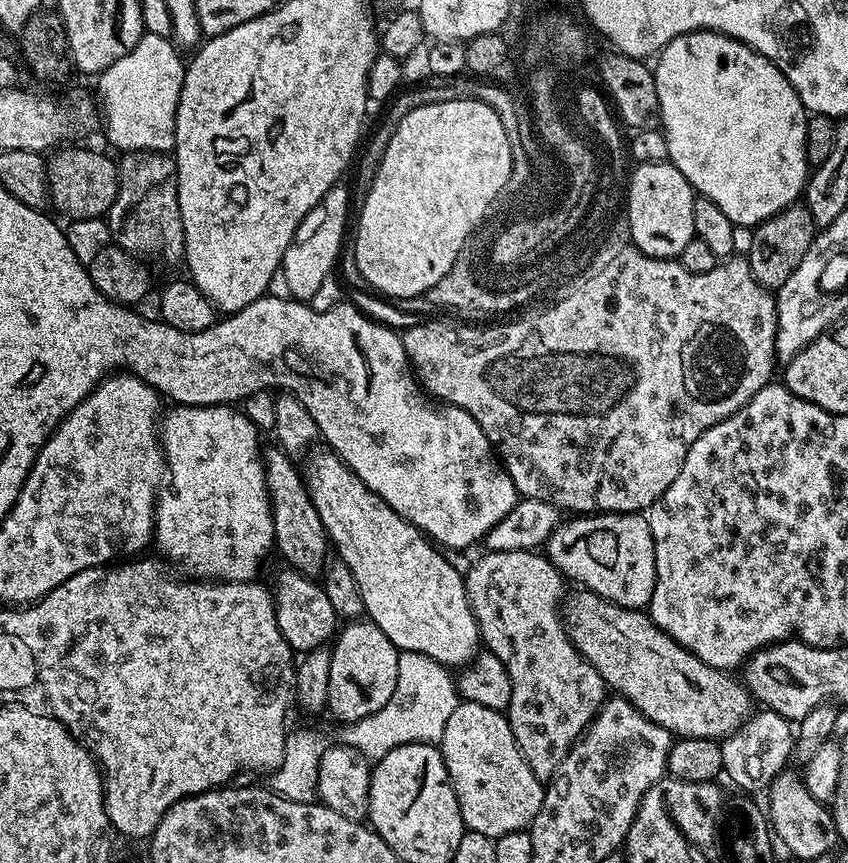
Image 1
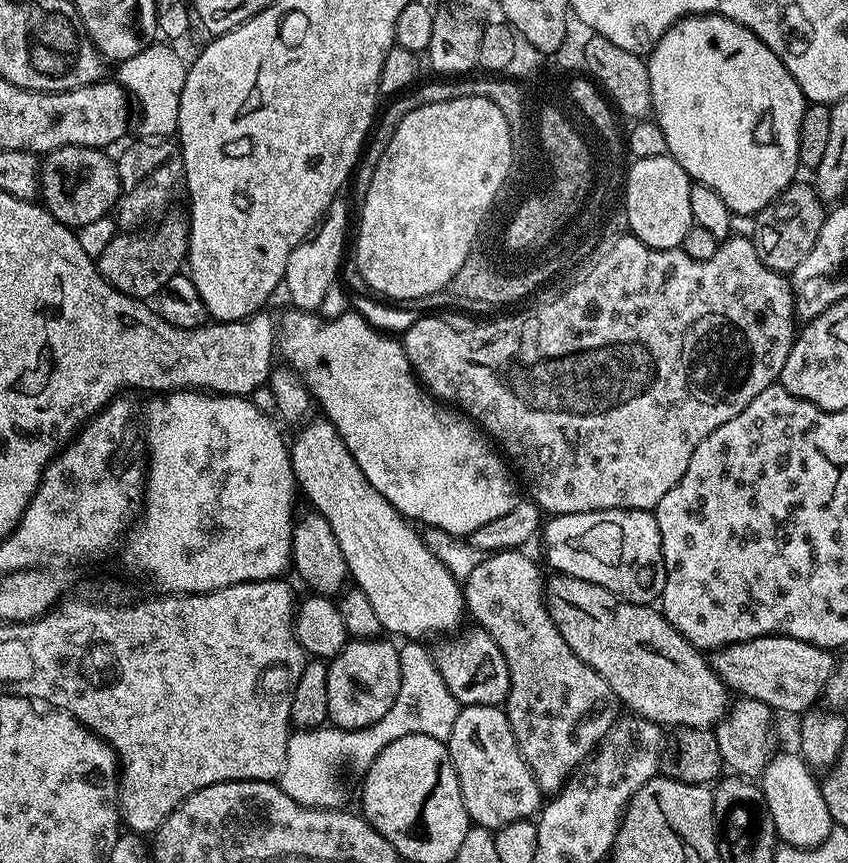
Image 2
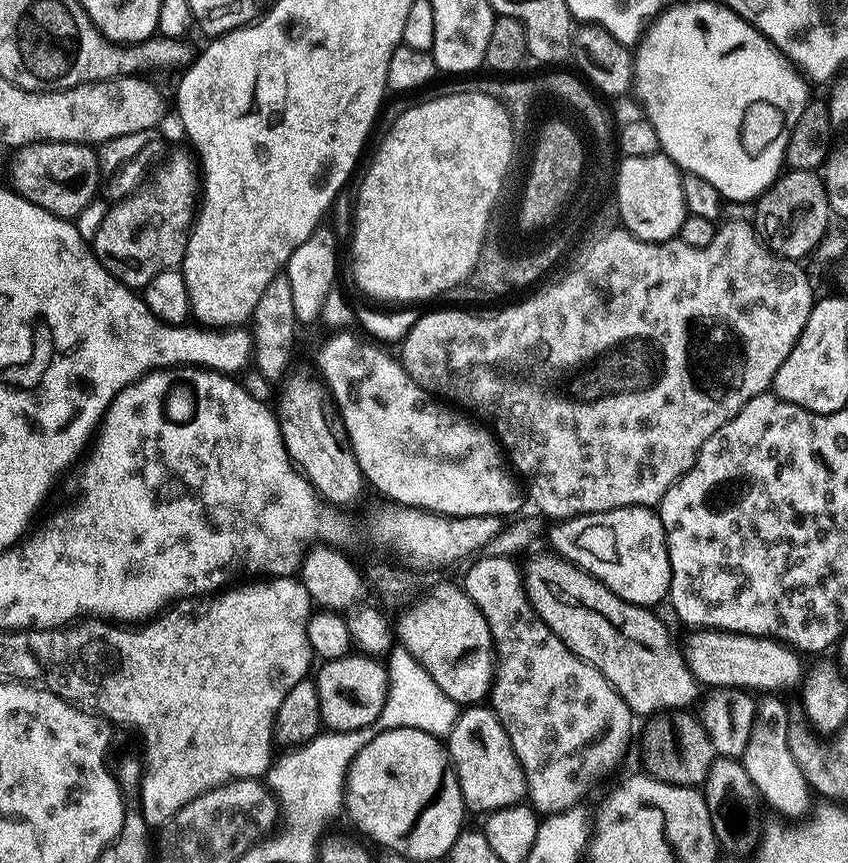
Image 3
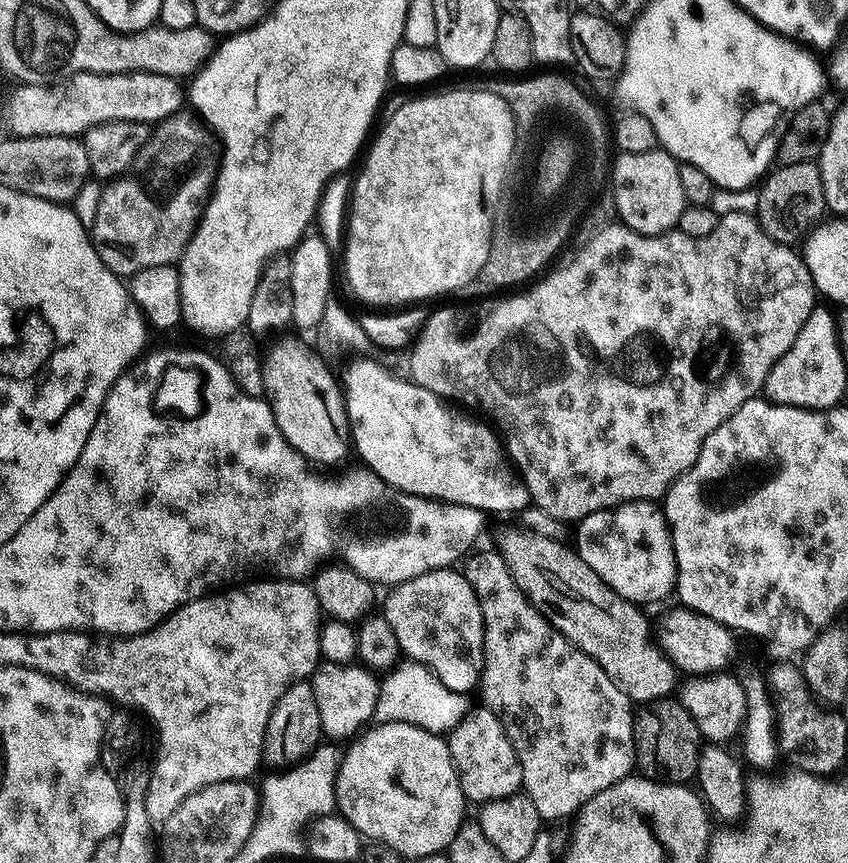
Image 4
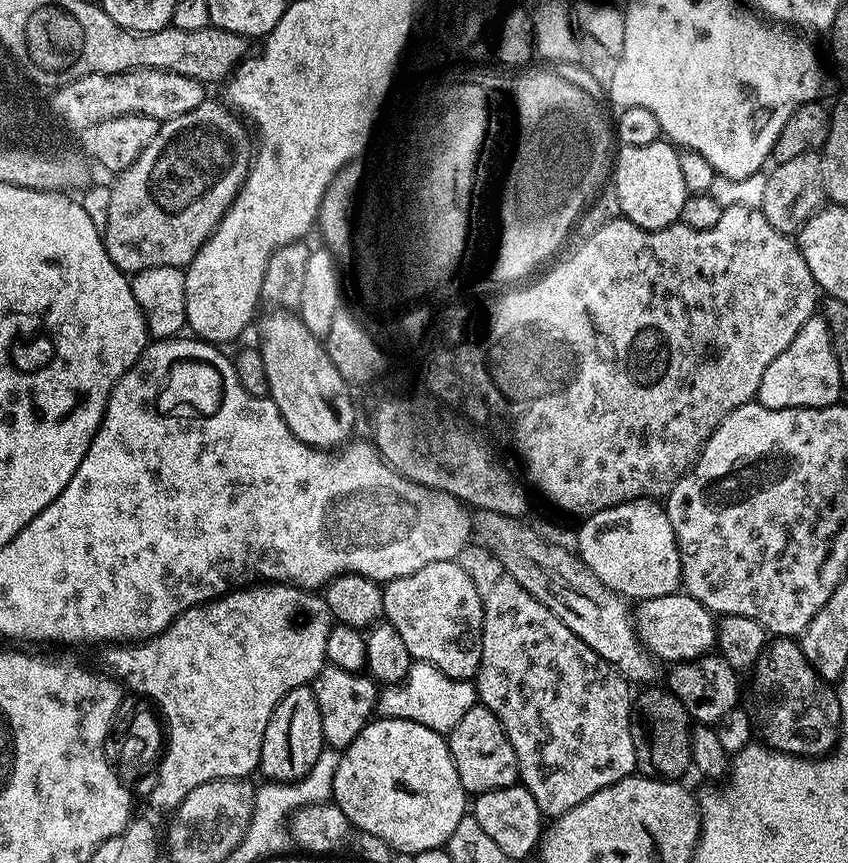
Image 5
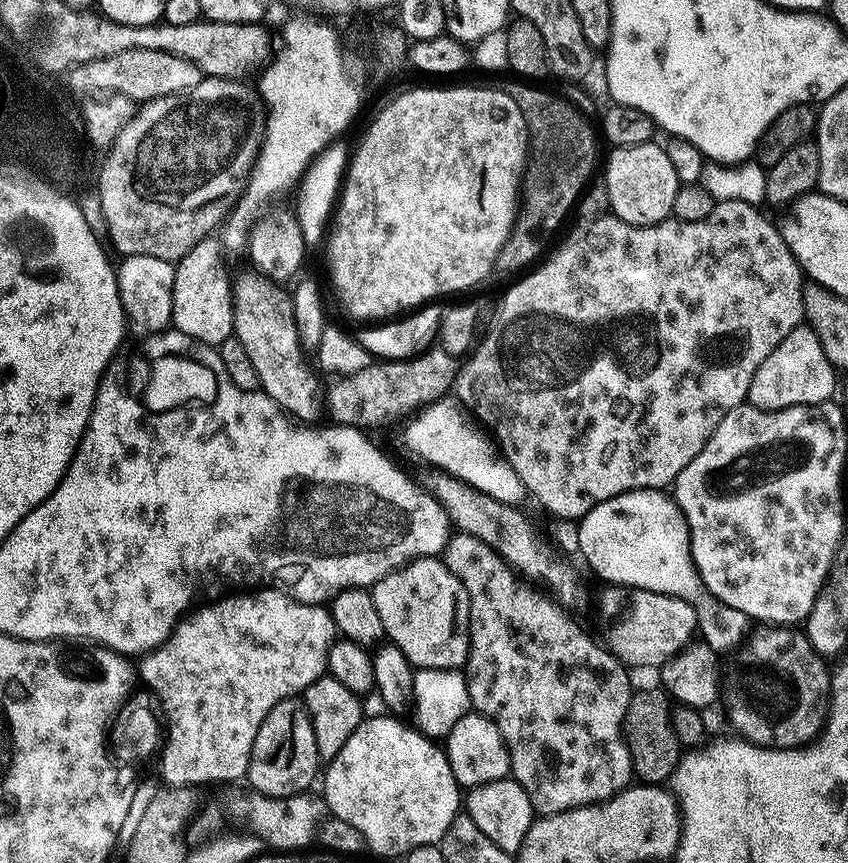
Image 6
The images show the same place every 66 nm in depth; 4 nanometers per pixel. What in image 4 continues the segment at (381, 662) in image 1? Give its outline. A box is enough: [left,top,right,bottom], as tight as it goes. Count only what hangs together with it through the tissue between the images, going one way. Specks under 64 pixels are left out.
[310,662,380,741]

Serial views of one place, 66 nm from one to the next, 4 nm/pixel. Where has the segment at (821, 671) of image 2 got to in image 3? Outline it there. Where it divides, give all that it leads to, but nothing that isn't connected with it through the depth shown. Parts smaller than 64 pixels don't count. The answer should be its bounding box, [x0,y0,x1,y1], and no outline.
[686,630,806,694]

